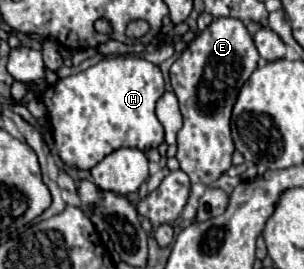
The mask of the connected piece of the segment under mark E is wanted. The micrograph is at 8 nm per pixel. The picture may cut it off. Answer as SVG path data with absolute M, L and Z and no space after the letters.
M214 18L170 68L170 84L178 96L184 126L178 132L178 162L190 182L210 186L232 166L234 142L230 136L230 112L240 86L258 66L258 50L244 22L238 18Z

